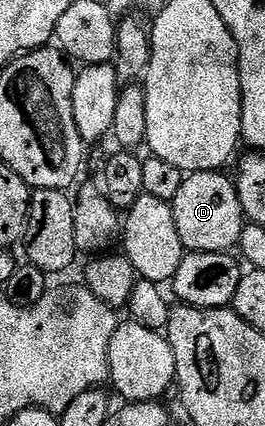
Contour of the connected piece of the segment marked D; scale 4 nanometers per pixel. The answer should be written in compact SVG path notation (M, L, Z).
M192 171L183 178L179 192L176 193L172 206L176 217L176 233L180 233L180 241L187 252L193 253L230 253L240 241L240 233L244 226L244 216L238 189L233 178L230 179L222 171Z

